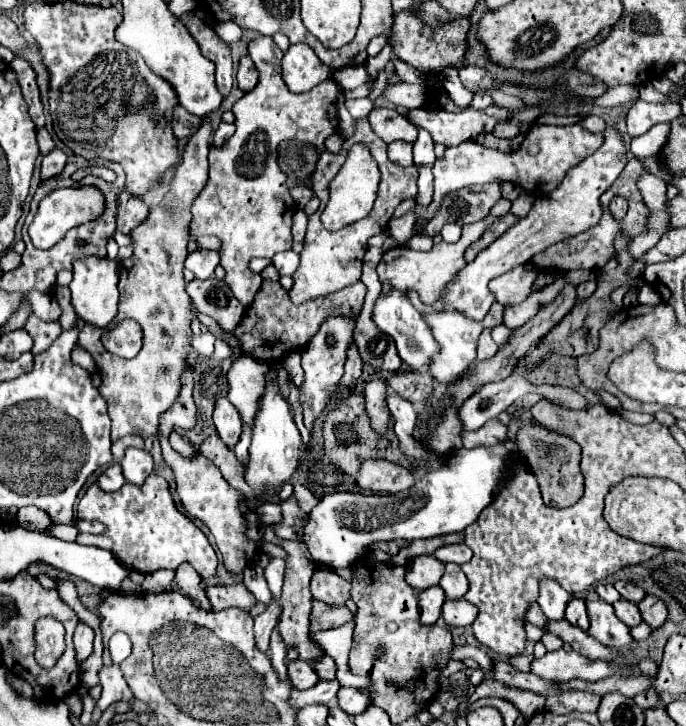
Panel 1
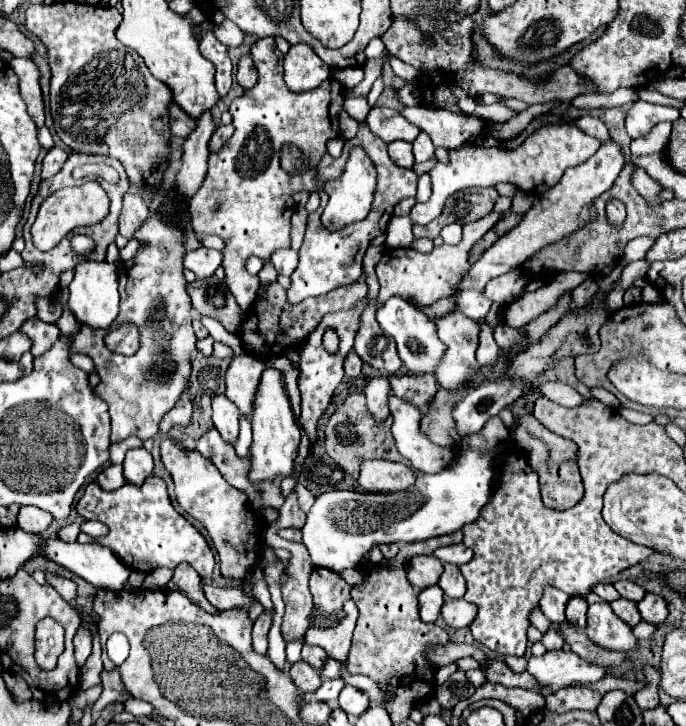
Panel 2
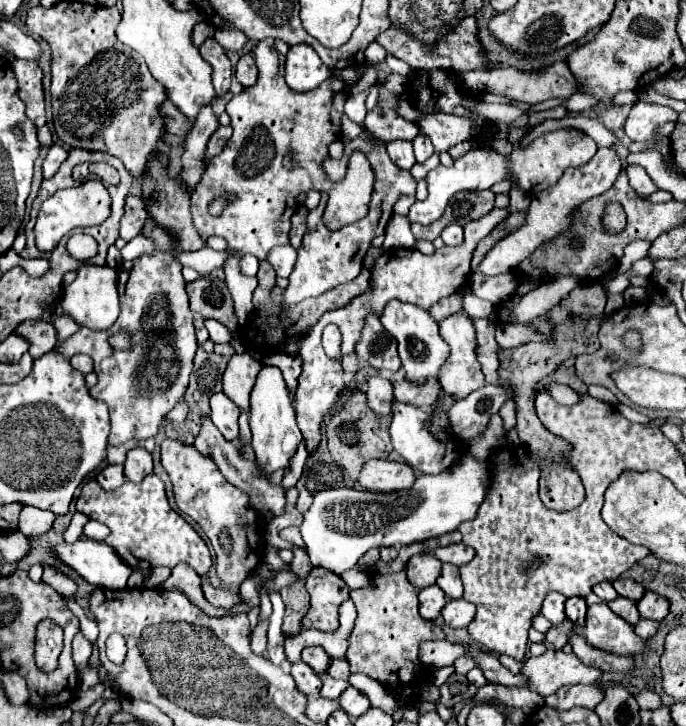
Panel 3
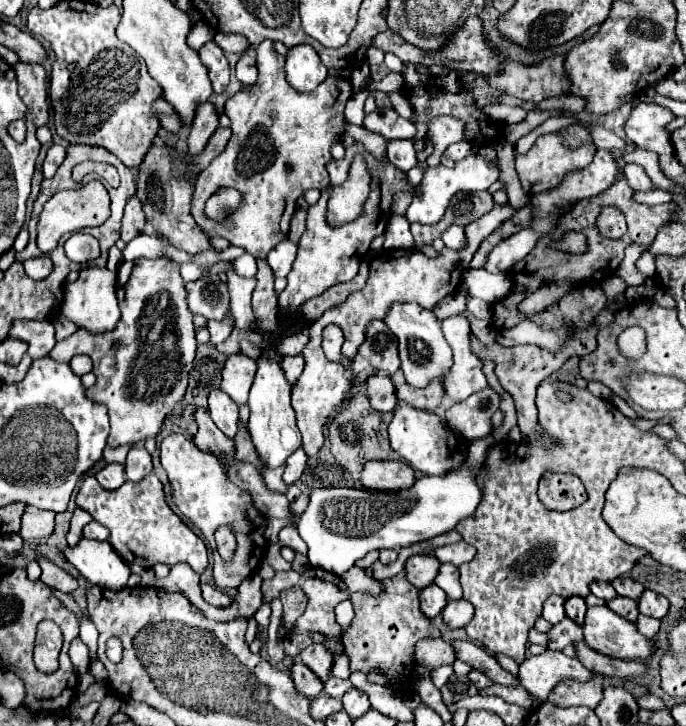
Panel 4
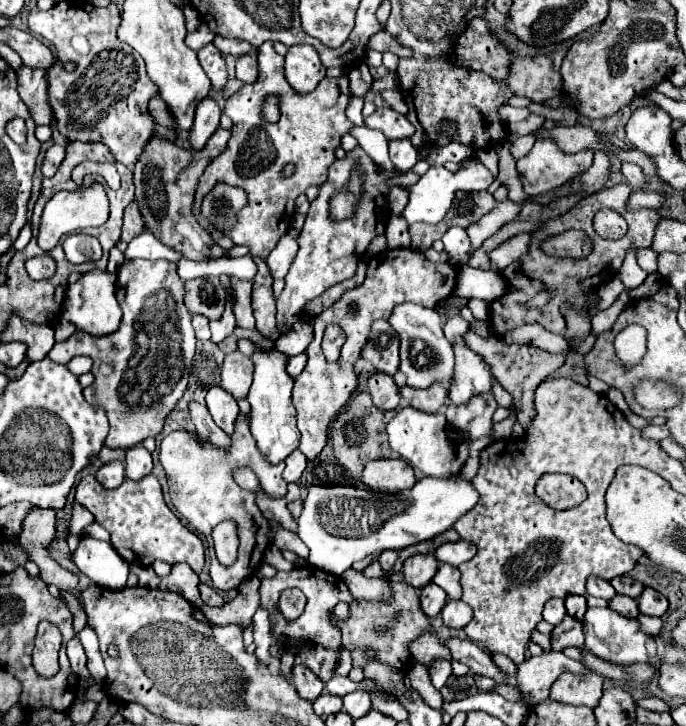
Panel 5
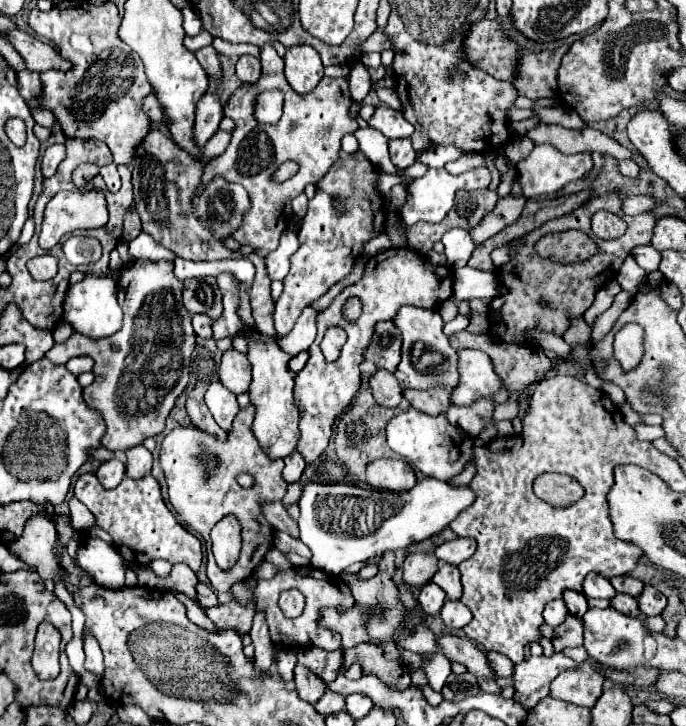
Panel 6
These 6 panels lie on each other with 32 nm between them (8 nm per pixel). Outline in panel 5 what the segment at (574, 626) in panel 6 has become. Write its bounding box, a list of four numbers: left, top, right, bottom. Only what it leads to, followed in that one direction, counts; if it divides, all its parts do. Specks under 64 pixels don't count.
[550,616,584,650]

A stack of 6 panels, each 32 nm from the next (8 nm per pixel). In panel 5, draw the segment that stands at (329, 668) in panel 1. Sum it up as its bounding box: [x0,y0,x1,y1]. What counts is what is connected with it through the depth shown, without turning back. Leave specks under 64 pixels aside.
[334,650,352,676]

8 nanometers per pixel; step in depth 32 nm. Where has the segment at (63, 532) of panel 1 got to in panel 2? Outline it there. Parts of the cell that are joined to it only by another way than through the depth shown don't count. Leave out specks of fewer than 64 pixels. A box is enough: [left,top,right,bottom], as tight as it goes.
[56,516,84,542]

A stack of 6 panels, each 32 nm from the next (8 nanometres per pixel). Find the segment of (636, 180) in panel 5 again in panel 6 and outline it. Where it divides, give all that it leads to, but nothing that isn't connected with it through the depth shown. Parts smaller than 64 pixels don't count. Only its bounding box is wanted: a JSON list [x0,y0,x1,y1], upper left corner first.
[620,160,640,180]

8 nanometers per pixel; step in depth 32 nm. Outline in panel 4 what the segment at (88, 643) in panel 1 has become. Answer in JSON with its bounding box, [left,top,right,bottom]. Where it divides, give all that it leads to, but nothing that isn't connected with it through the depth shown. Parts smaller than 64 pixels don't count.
[70,636,90,674]

